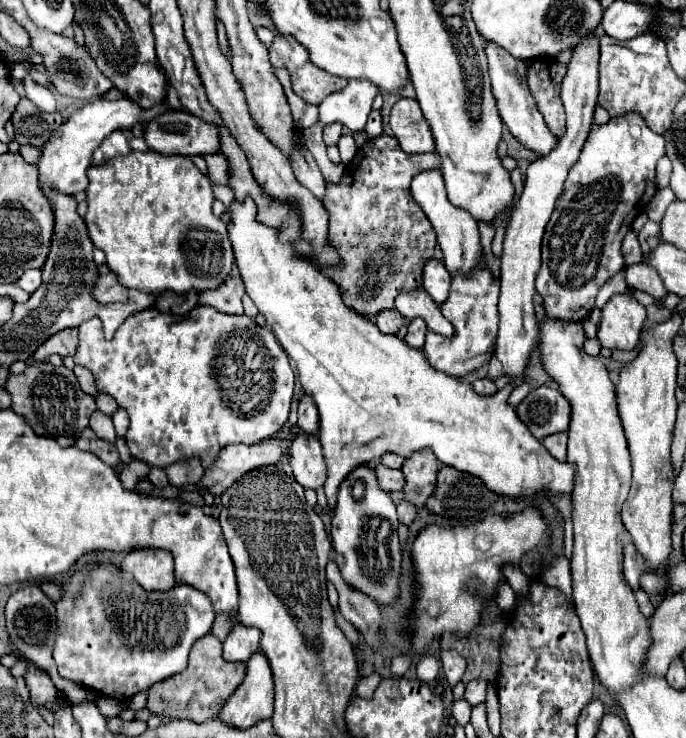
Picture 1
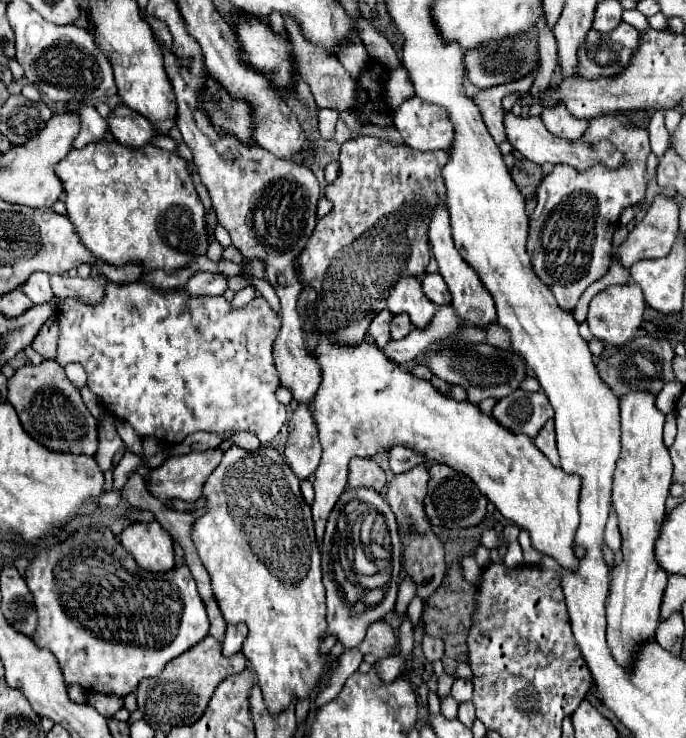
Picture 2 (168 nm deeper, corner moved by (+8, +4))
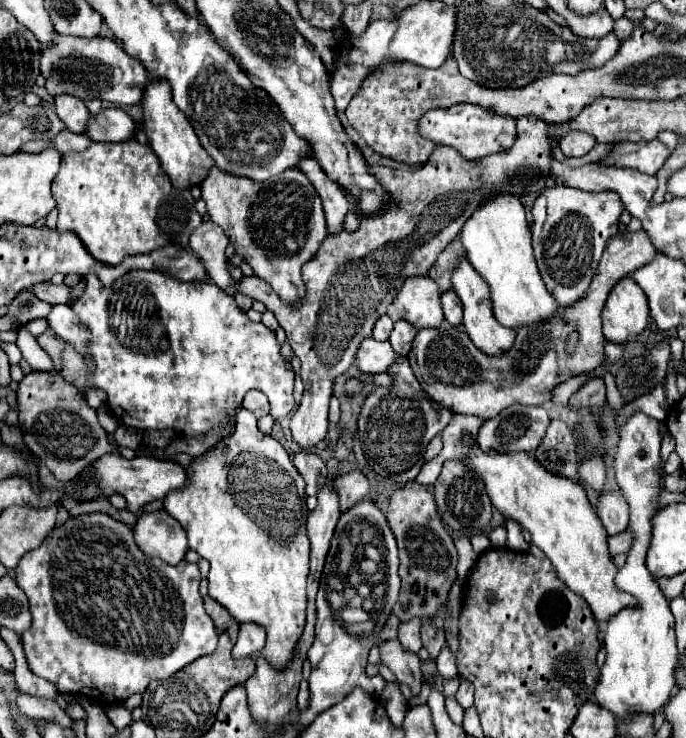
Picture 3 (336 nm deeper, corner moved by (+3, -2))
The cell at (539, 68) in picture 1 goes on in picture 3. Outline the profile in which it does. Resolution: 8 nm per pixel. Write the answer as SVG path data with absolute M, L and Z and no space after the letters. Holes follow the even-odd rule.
M573 131L561 139L561 151L565 157L583 157L595 147L595 139L589 137L587 133Z

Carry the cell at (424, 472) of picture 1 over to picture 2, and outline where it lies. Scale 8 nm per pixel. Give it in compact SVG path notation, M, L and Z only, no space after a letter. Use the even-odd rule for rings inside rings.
M418 463L410 471L394 475L394 479L388 483L388 493L386 493L386 501L396 515L398 529L402 533L402 541L404 541L404 547L406 547L404 549L406 571L416 581L418 597L422 597L424 601L440 587L440 583L444 579L444 569L446 569L444 547L436 539L436 535L432 533L432 525L430 525L430 521L424 513L426 489L428 489L428 463Z

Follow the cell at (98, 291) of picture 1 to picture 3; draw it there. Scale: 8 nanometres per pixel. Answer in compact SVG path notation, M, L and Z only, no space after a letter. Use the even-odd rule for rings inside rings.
M35 283L35 285L31 287L31 293L33 293L37 299L41 299L41 301L45 301L45 303L49 303L49 305L59 305L59 303L67 303L71 289L69 289L67 285Z

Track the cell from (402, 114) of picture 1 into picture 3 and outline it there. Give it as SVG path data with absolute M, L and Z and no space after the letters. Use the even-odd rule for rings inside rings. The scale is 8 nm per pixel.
M459 103L447 109L433 109L421 117L421 135L431 139L437 145L447 145L457 149L465 159L481 159L485 155L493 155L497 151L503 151L505 147L513 145L515 139L515 119L513 117L501 117L489 109L471 105L471 103Z

